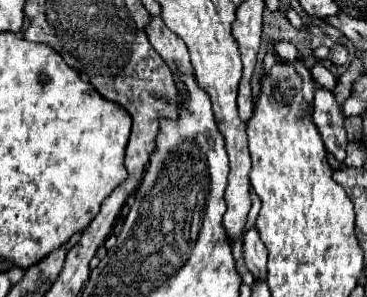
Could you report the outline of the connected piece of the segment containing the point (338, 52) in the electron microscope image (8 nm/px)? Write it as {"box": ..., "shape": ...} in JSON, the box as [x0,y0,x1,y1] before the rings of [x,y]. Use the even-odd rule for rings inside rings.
{"box":[328,43,348,65],"shape":[[[336,43],[336,45],[330,49],[328,59],[330,59],[334,65],[342,65],[342,61],[348,59],[348,51],[346,51],[346,47],[340,45],[340,43]]]}

